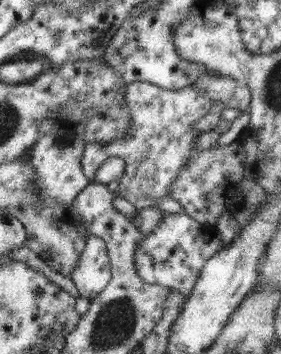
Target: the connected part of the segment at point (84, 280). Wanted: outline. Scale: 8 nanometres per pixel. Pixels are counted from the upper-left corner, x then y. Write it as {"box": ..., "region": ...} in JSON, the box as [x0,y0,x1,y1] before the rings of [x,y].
{"box":[71,235,112,300],"region":[[[89,235],[85,248],[79,256],[77,269],[71,273],[80,296],[91,300],[107,286],[112,279],[111,262],[105,241],[99,236]]]}

